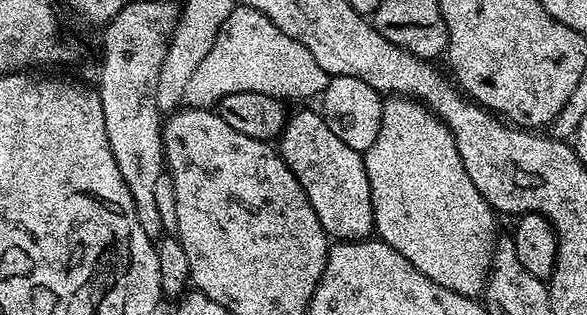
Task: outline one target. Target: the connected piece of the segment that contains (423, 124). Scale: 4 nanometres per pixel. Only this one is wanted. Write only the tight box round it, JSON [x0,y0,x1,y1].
[363,96,499,297]

